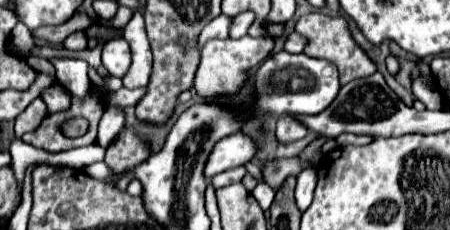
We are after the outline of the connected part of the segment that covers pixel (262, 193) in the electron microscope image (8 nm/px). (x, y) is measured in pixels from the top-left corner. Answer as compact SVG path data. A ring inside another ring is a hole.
M260 181L260 183L254 187L252 195L256 197L256 201L260 203L260 207L262 207L264 211L266 211L266 209L272 205L272 201L274 201L274 189L272 189L270 185L266 185L264 181Z

